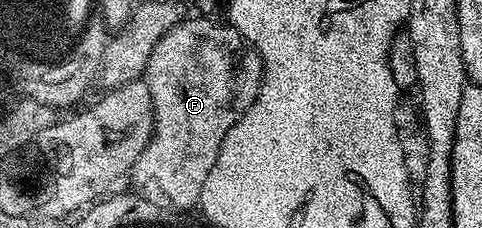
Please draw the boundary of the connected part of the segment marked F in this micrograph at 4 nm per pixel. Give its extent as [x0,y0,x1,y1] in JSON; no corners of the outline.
[131,17,261,211]

